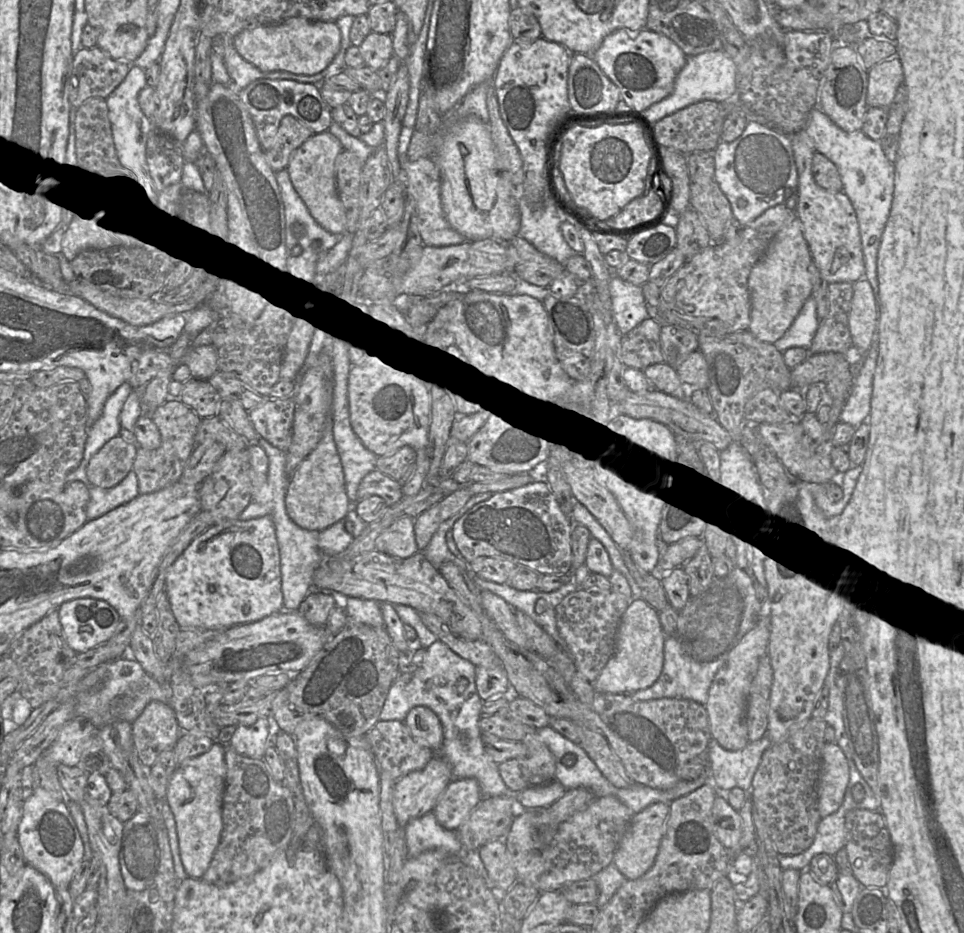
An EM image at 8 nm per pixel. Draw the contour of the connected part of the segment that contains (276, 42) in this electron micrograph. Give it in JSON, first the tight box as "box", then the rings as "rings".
{"box":[232,18,341,75],"rings":[[[290,18],[275,24],[245,29],[232,39],[238,54],[262,72],[288,71],[314,75],[325,70],[341,48],[341,32],[335,22]]]}

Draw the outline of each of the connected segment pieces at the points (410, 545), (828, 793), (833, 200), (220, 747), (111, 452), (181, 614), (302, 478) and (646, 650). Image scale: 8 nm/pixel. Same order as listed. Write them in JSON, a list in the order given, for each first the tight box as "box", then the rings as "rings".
[{"box":[375,517,419,558],"rings":[[[403,517],[397,520],[377,537],[375,550],[398,558],[409,558],[415,555],[419,549],[414,527],[414,518]]]},{"box":[818,742,849,818],"rings":[[[826,742],[818,782],[818,809],[821,818],[840,808],[849,779],[849,764],[842,749],[836,742]]]},{"box":[791,133,865,283],"rings":[[[804,133],[791,136],[794,160],[798,170],[798,204],[796,214],[802,224],[804,238],[813,263],[828,283],[855,283],[865,278],[865,264],[859,224],[855,209],[843,191],[830,192],[814,180],[812,160],[815,150]]]},{"box":[166,742,226,879],"rings":[[[215,742],[208,752],[185,760],[173,772],[167,788],[166,800],[176,823],[181,862],[193,879],[201,879],[208,869],[221,837],[225,750],[226,745]]]},{"box":[86,436,138,488],"rings":[[[116,436],[90,459],[86,474],[89,482],[100,488],[112,488],[133,469],[138,446]]]},{"box":[165,515,283,630],"rings":[[[265,515],[246,521],[216,522],[199,535],[168,569],[165,590],[175,619],[184,629],[225,630],[280,612],[283,608],[280,552],[272,518]]]},{"box":[285,413,355,532],"rings":[[[331,413],[319,443],[290,476],[285,504],[289,517],[298,526],[318,532],[343,519],[349,509],[355,506],[347,496],[343,466],[333,436]]]},{"box":[593,598,664,694],"rings":[[[632,598],[618,626],[614,654],[593,682],[595,692],[629,694],[653,685],[662,671],[664,642],[658,612],[643,598]]]}]

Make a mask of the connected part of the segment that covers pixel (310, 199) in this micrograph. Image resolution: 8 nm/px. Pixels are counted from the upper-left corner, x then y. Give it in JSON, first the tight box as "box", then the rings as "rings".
{"box":[287,131,347,234],"rings":[[[329,131],[313,134],[294,151],[287,167],[293,186],[311,215],[333,234],[347,233],[345,208],[336,185],[336,161],[343,151],[340,140]]]}

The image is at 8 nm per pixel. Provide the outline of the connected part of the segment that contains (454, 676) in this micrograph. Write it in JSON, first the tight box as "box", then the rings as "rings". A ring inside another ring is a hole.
{"box":[380,640,510,798],"rings":[[[437,640],[425,649],[422,666],[412,674],[408,683],[392,683],[380,713],[380,721],[404,722],[413,707],[430,708],[439,717],[444,734],[443,744],[435,753],[450,765],[453,779],[475,778],[483,798],[508,795],[510,791],[500,775],[499,764],[487,754],[481,740],[479,722],[484,701],[478,695],[475,677],[476,666]],[[460,677],[468,680],[468,686],[461,694],[456,691],[456,682]]]}

